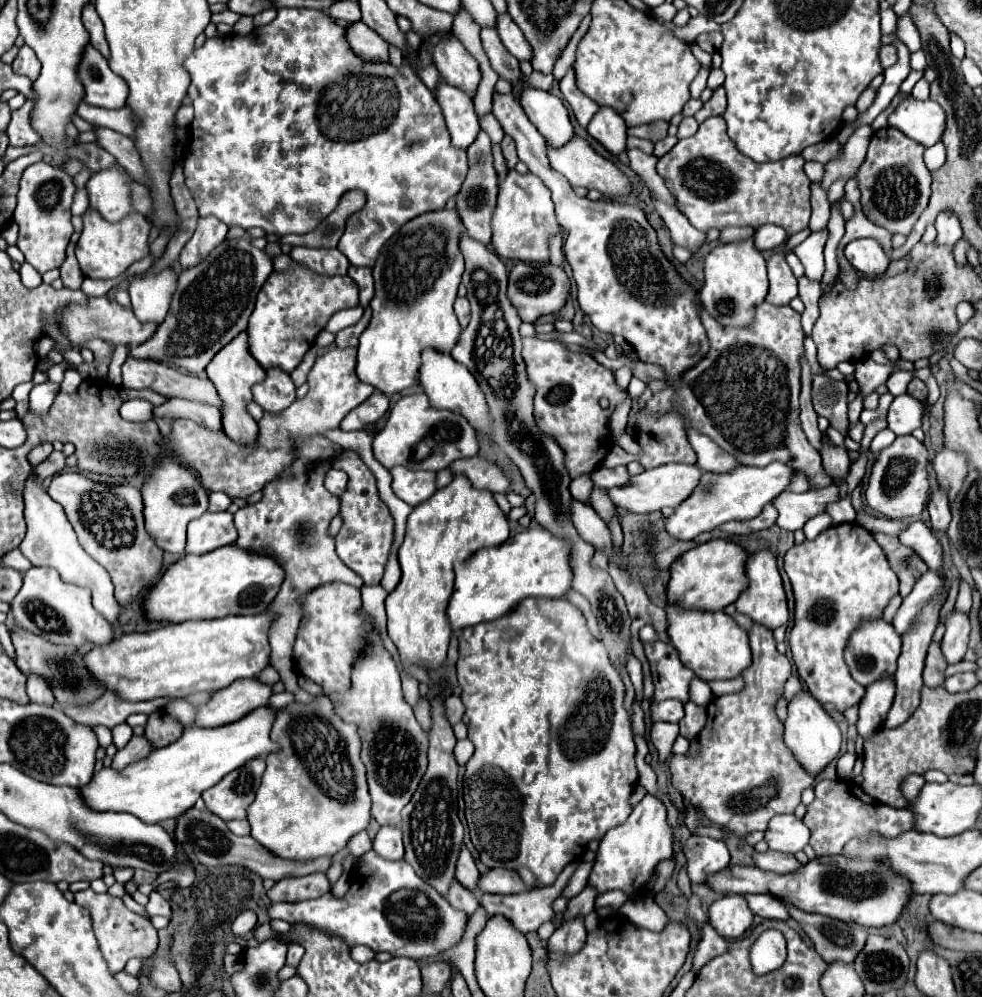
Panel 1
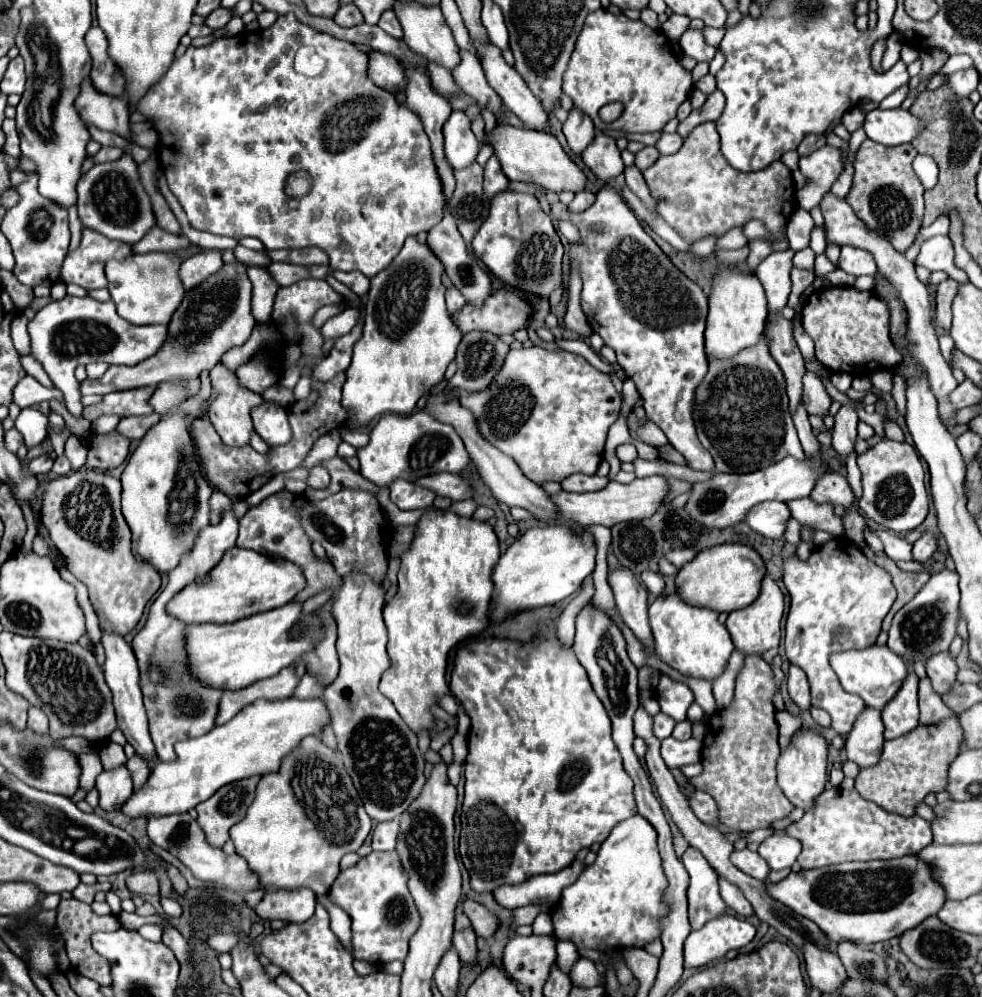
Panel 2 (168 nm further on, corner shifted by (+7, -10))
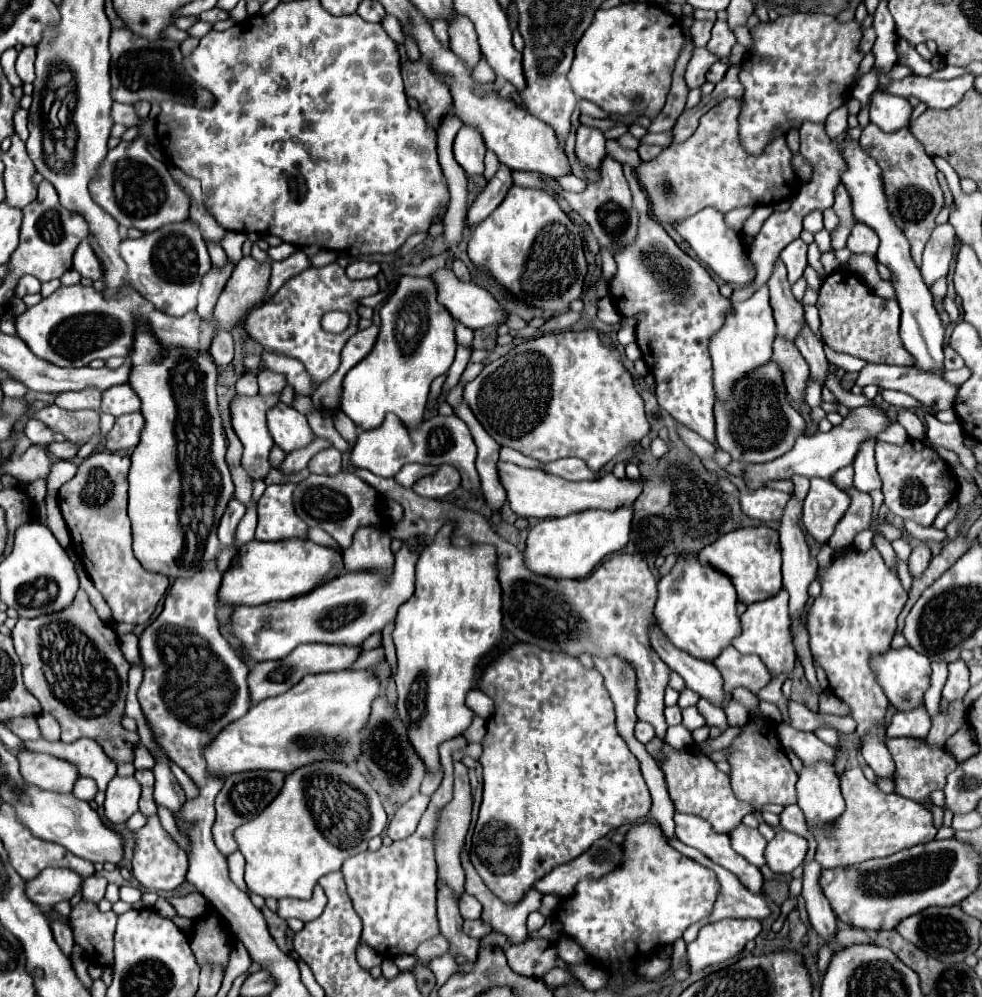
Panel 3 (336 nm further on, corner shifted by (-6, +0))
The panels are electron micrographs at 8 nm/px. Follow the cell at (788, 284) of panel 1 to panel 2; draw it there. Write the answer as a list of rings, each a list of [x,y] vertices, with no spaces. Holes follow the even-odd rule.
[[[774,251],[768,255],[756,271],[756,277],[760,279],[770,311],[780,311],[790,295],[790,271],[792,271],[792,257],[794,251]]]

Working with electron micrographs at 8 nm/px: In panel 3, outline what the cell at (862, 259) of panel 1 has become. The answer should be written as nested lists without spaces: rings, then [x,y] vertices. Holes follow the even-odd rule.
[[[857,223],[853,229],[851,229],[851,235],[847,239],[847,247],[851,253],[867,253],[867,255],[877,255],[877,249],[879,249],[879,237],[877,233],[863,225],[863,223]]]

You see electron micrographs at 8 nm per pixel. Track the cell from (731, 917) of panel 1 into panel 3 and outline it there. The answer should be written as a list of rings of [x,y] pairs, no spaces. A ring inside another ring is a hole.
[[[723,919],[701,927],[697,939],[687,945],[687,961],[691,971],[725,963],[737,957],[745,943],[761,933],[757,919]]]

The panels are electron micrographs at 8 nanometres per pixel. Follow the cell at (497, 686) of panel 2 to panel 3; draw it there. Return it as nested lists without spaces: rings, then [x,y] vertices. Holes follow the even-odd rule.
[[[513,643],[483,669],[477,689],[495,701],[495,713],[487,719],[487,733],[481,741],[483,801],[473,831],[471,863],[493,895],[505,903],[517,903],[555,865],[573,861],[609,831],[647,817],[651,797],[639,761],[615,729],[613,701],[601,673],[595,667],[587,669],[579,657]]]

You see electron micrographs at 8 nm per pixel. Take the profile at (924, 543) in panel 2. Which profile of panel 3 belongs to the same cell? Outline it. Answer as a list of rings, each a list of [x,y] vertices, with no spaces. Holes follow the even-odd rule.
[[[919,543],[919,545],[913,549],[911,557],[909,557],[909,571],[911,571],[911,575],[913,575],[913,577],[915,577],[915,575],[921,575],[921,573],[927,569],[929,561],[931,561],[931,549],[927,547],[927,543]]]

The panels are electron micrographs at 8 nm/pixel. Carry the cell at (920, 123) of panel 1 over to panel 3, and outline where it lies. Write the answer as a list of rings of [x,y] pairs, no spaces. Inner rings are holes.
[[[873,93],[871,97],[871,123],[887,133],[909,127],[913,107],[907,99],[889,93]]]

